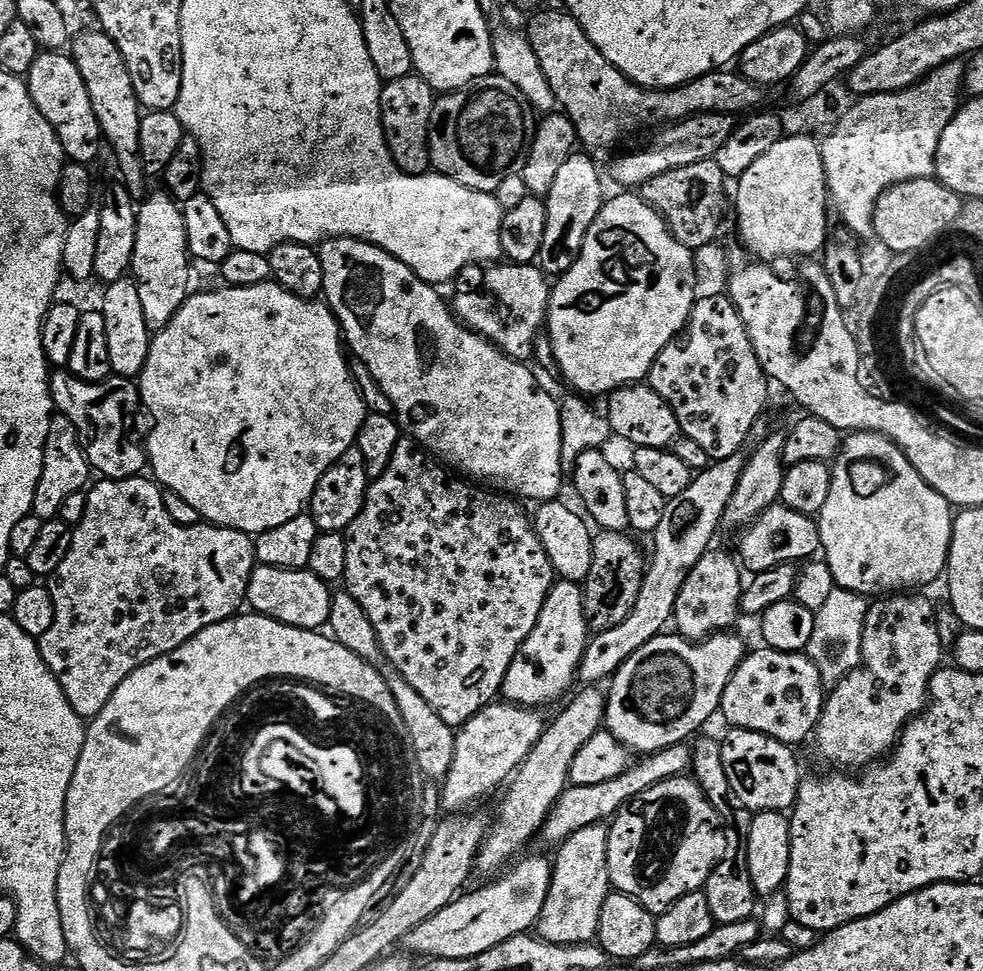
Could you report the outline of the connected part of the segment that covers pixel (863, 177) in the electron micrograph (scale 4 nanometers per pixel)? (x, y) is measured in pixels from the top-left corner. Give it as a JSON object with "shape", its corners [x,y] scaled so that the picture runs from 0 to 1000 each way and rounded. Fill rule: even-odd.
{"shape":[[[967,62],[962,68],[950,72],[942,81],[936,82],[917,95],[876,99],[867,111],[836,144],[834,158],[842,184],[842,200],[845,213],[855,221],[860,236],[872,245],[886,244],[889,239],[889,218],[893,204],[910,189],[923,185],[938,185],[952,180],[954,148],[962,130],[979,110],[977,95],[982,90],[983,70],[978,63]]]}

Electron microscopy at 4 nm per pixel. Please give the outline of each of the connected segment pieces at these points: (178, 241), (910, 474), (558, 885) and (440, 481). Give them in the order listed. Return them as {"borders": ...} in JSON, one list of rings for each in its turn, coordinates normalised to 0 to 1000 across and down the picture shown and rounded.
{"borders":[[[[162,197],[141,211],[140,249],[136,253],[133,278],[140,304],[144,306],[144,323],[149,323],[149,336],[153,340],[168,338],[196,300],[197,269],[191,257],[186,213],[170,197]]],[[[892,445],[866,446],[846,483],[844,510],[831,540],[838,579],[844,583],[851,605],[889,616],[934,608],[959,594],[968,561],[969,522],[934,488],[913,457]]],[[[614,849],[596,851],[588,855],[579,865],[569,870],[570,878],[564,882],[562,907],[555,921],[555,931],[551,933],[549,947],[544,959],[548,967],[556,972],[600,972],[606,968],[608,945],[612,945],[612,929],[616,929],[621,918],[619,904],[619,853]]],[[[408,451],[404,455],[397,478],[392,487],[379,493],[374,501],[374,508],[370,514],[370,523],[360,533],[360,538],[354,545],[350,557],[352,558],[352,587],[348,598],[349,605],[372,628],[372,636],[376,636],[376,645],[383,650],[383,661],[386,670],[400,684],[404,695],[417,702],[433,723],[460,751],[466,752],[482,735],[486,735],[495,729],[510,716],[513,708],[513,699],[535,657],[543,649],[547,641],[547,634],[551,632],[551,624],[560,612],[562,602],[567,600],[568,594],[562,587],[562,580],[547,554],[542,537],[528,523],[526,516],[520,510],[510,509],[505,505],[493,505],[480,496],[468,494],[456,494],[458,489],[455,481],[449,480],[432,462],[428,461],[418,451]]]]}

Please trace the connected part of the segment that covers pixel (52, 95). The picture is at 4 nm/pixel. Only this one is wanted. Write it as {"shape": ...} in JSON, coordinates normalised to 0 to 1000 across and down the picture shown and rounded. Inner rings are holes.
{"shape":[[[42,53],[35,68],[31,68],[26,85],[31,101],[35,101],[35,109],[39,109],[39,113],[43,113],[43,122],[55,130],[55,138],[59,138],[59,146],[63,146],[66,162],[75,169],[97,170],[102,152],[104,157],[102,131],[92,105],[92,93],[87,93],[87,84],[83,84],[83,76],[72,57]]]}

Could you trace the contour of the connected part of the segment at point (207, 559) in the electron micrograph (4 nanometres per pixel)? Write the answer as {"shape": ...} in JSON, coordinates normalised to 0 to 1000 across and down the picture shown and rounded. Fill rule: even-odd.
{"shape":[[[145,489],[133,490],[127,494],[106,492],[101,495],[103,498],[95,497],[93,499],[92,506],[89,508],[90,520],[86,532],[83,533],[81,540],[76,541],[73,549],[71,571],[67,571],[67,579],[63,579],[63,583],[59,583],[59,587],[53,592],[51,600],[48,602],[55,620],[55,645],[51,645],[51,649],[47,649],[47,653],[40,655],[41,673],[47,686],[51,686],[55,698],[59,698],[71,727],[75,727],[77,734],[86,739],[104,735],[108,723],[112,723],[112,719],[116,719],[116,711],[120,711],[120,706],[124,706],[124,702],[128,702],[128,698],[132,698],[132,694],[136,694],[136,690],[157,682],[157,678],[161,678],[165,674],[173,674],[177,669],[181,669],[181,665],[185,665],[193,657],[197,657],[197,653],[227,639],[235,639],[237,634],[241,633],[249,625],[252,600],[256,594],[257,585],[261,584],[260,561],[253,549],[243,548],[237,544],[221,544],[219,540],[211,538],[193,542],[185,542],[181,538],[177,538],[177,533],[173,533],[173,525],[169,525],[164,499],[160,498],[158,493],[146,493]]]}

